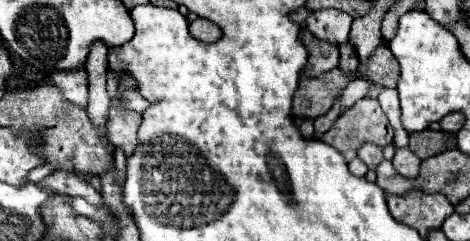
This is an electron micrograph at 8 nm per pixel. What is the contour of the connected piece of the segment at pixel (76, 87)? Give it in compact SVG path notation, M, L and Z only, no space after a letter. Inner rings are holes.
M69 70L69 72L53 72L51 84L61 88L63 100L85 108L87 106L87 74L85 70Z

